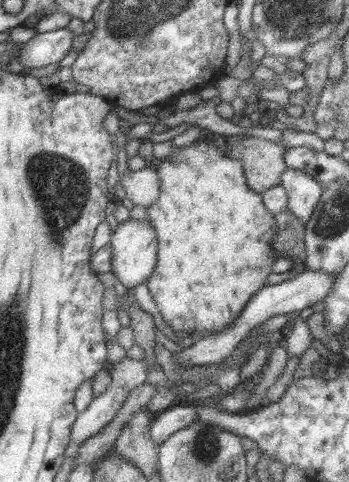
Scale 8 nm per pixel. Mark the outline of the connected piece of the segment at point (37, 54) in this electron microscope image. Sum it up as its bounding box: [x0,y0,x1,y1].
[21,28,74,69]

